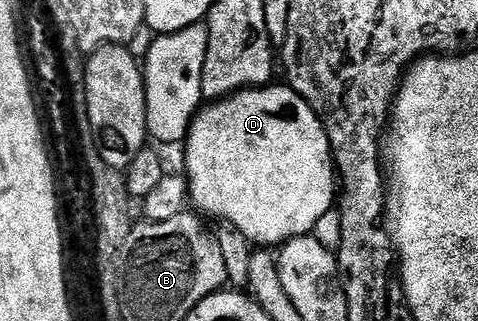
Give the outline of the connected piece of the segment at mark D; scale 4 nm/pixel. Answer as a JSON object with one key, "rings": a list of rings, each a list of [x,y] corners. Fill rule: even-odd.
{"rings":[[[287,85],[276,86],[253,87],[237,91],[235,95],[230,95],[227,99],[217,99],[201,106],[196,113],[196,118],[192,120],[191,127],[188,128],[188,138],[182,147],[184,163],[188,166],[186,178],[191,206],[197,207],[197,209],[195,208],[197,212],[205,211],[206,214],[213,215],[214,218],[220,219],[216,221],[223,221],[229,227],[237,227],[248,238],[249,243],[259,245],[264,249],[272,249],[277,245],[287,243],[289,239],[296,239],[300,235],[312,233],[315,225],[318,224],[318,219],[327,211],[333,210],[334,200],[338,195],[338,176],[332,161],[330,141],[326,137],[324,126],[320,124],[320,118],[298,92],[293,91]]]}

